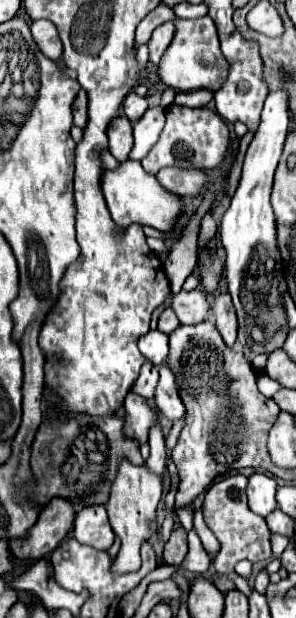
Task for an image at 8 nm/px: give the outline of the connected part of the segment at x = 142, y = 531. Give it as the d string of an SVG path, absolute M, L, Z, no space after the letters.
M127 458L121 460L121 464L117 468L117 476L111 486L109 500L105 504L109 520L111 520L111 528L113 528L115 536L121 538L121 550L113 560L113 570L117 574L139 570L139 566L141 566L139 548L141 548L141 542L147 540L155 532L155 510L161 500L161 492L163 492L161 476L153 474L145 464L135 466Z

